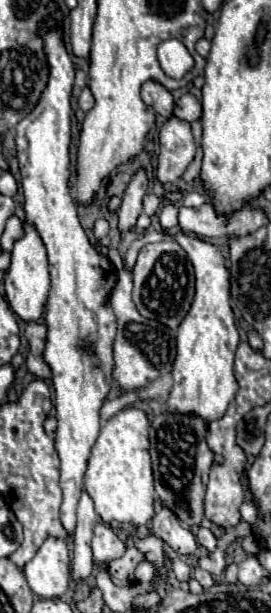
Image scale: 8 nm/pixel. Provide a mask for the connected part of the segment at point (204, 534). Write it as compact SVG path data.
M205 527L199 529L199 533L197 533L197 541L199 541L207 551L213 551L213 549L215 549L215 543L217 543L213 531L211 531L211 529L205 529Z

